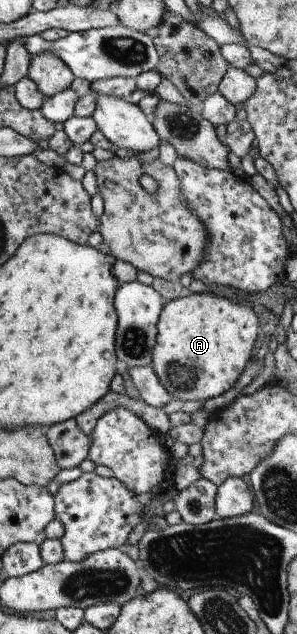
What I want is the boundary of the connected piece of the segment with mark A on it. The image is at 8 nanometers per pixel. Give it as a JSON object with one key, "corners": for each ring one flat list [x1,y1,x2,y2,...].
{"corners":[[192,293,166,303,150,366,173,399,207,401,227,393,252,356,260,324,254,310,214,294]]}

